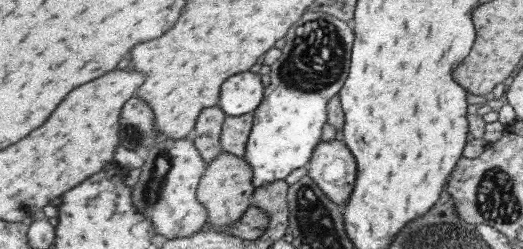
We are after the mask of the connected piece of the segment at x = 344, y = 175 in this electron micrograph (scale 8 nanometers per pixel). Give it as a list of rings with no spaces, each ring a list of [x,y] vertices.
[[[334,139],[320,142],[313,151],[308,176],[335,204],[343,207],[355,187],[357,170],[352,152],[345,143]]]

